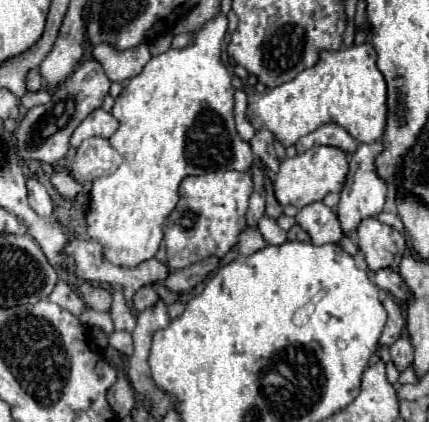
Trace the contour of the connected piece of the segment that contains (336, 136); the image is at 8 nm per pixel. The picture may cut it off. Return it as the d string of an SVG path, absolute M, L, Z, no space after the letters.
M326 123L322 127L318 127L314 133L302 137L296 143L296 151L304 153L312 145L332 145L332 147L340 147L346 153L354 153L358 147L358 141L354 137L350 137L350 133L346 129L342 129L338 123Z

